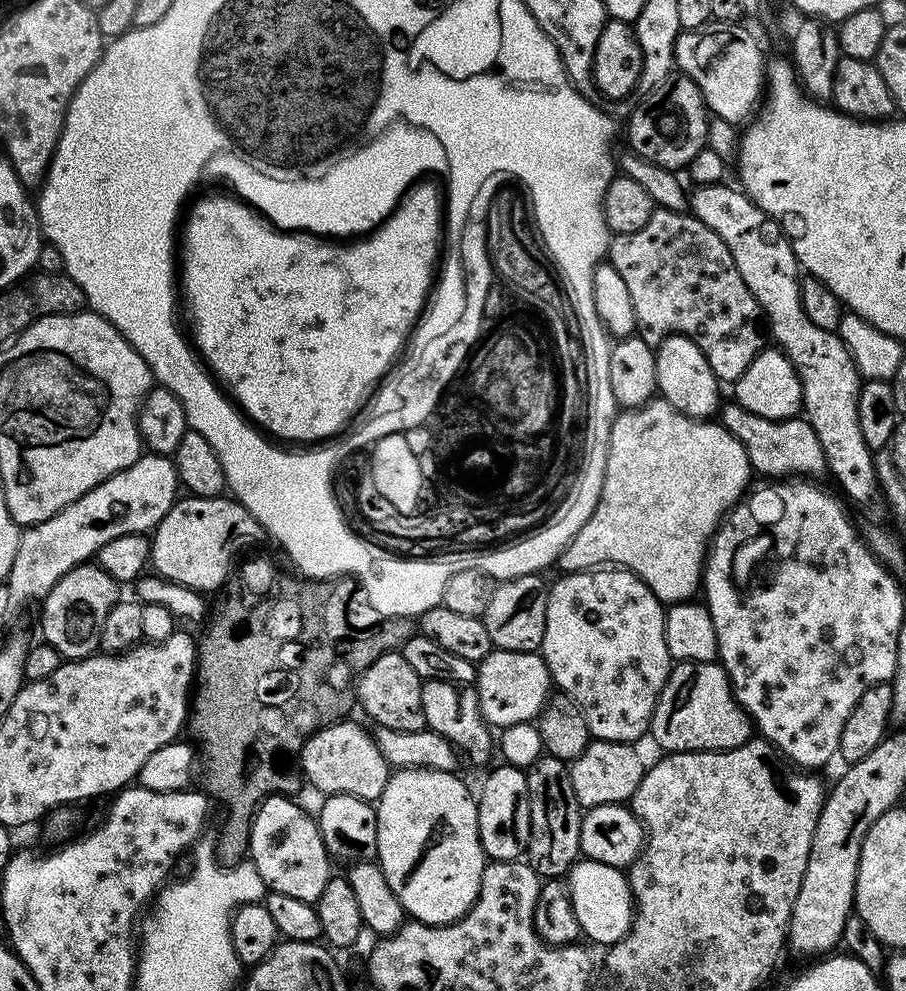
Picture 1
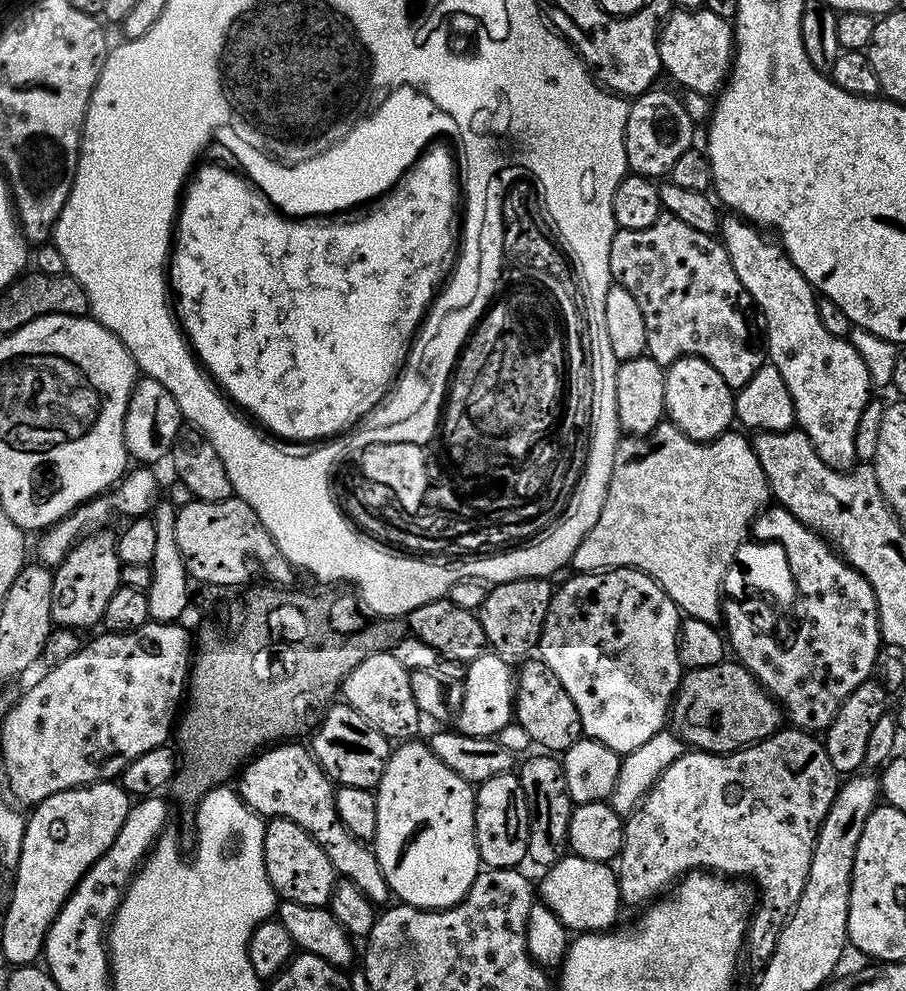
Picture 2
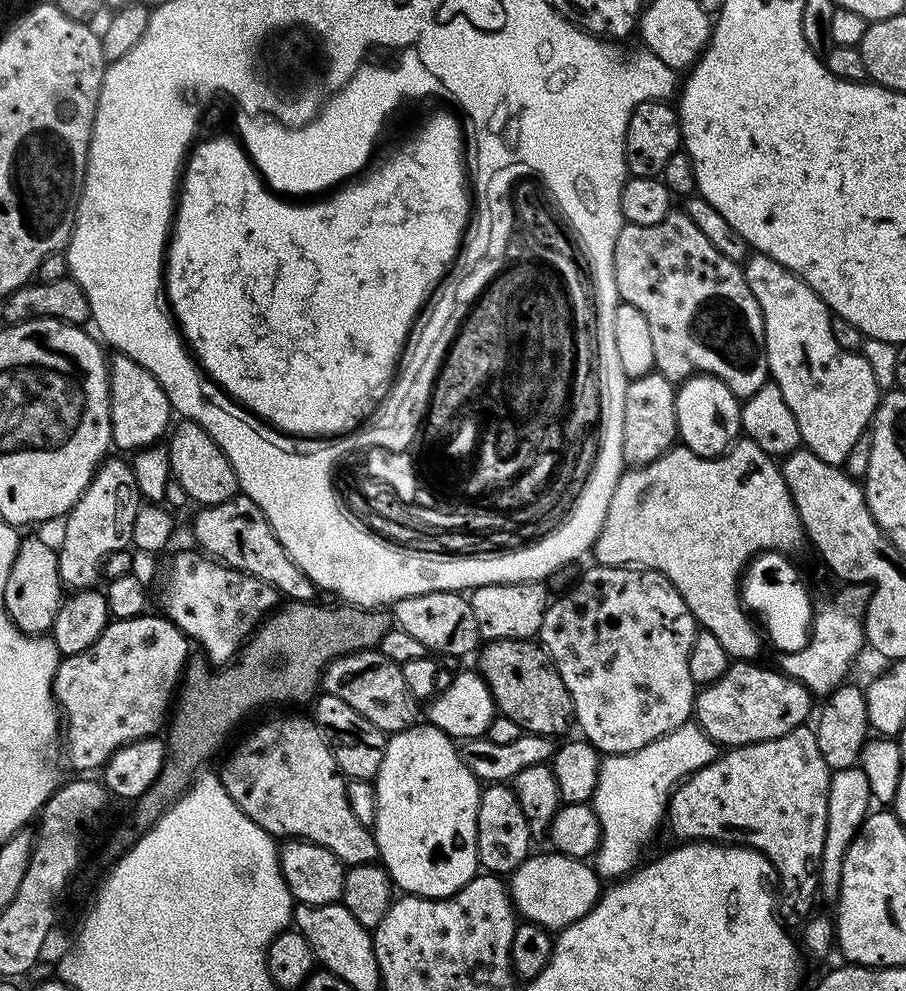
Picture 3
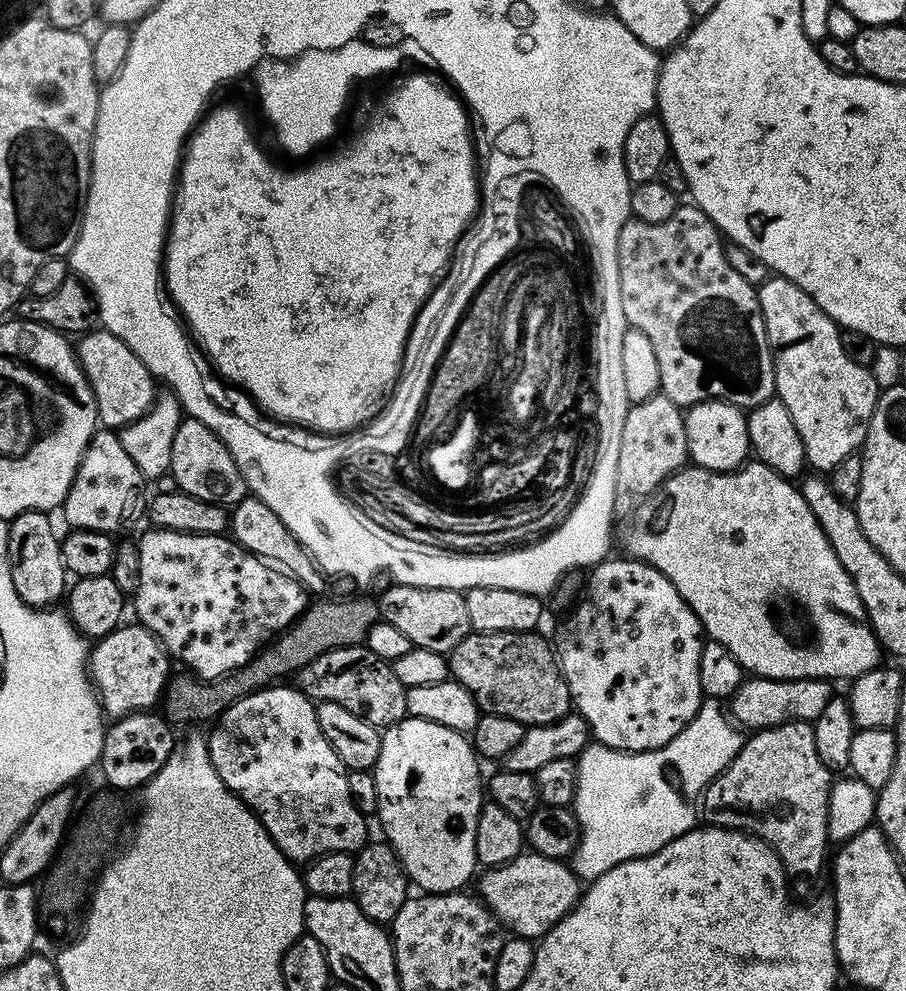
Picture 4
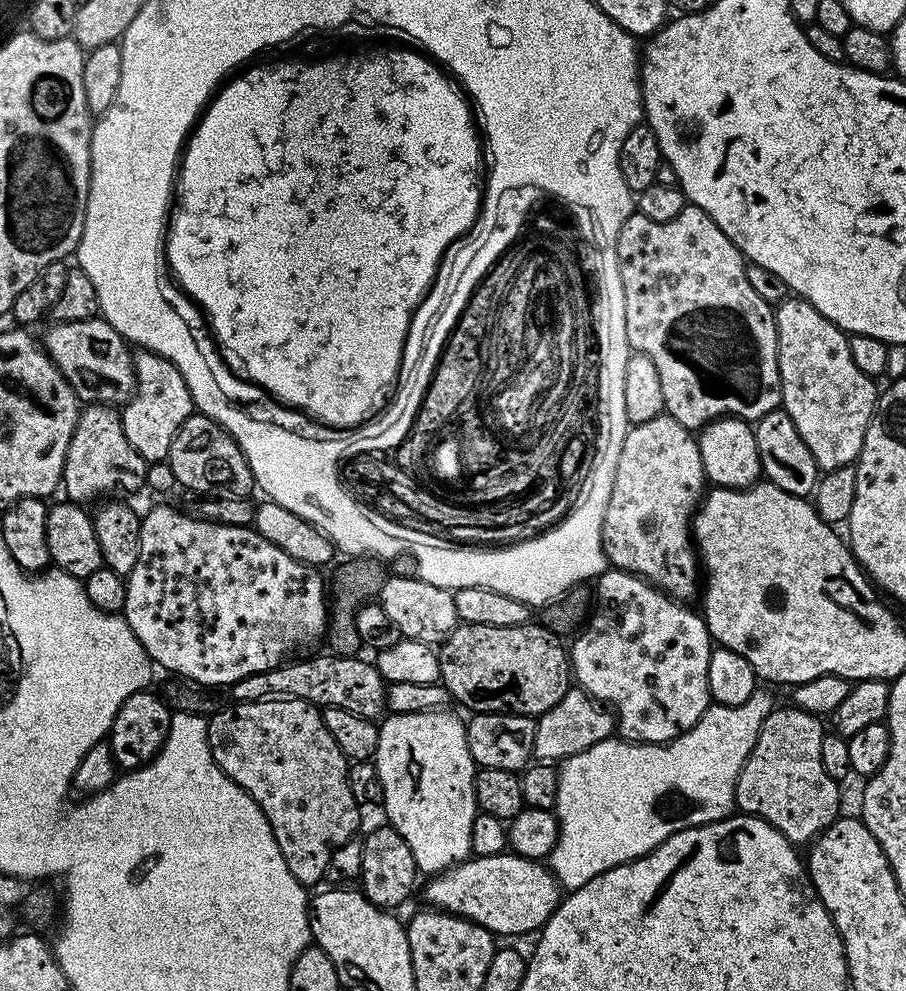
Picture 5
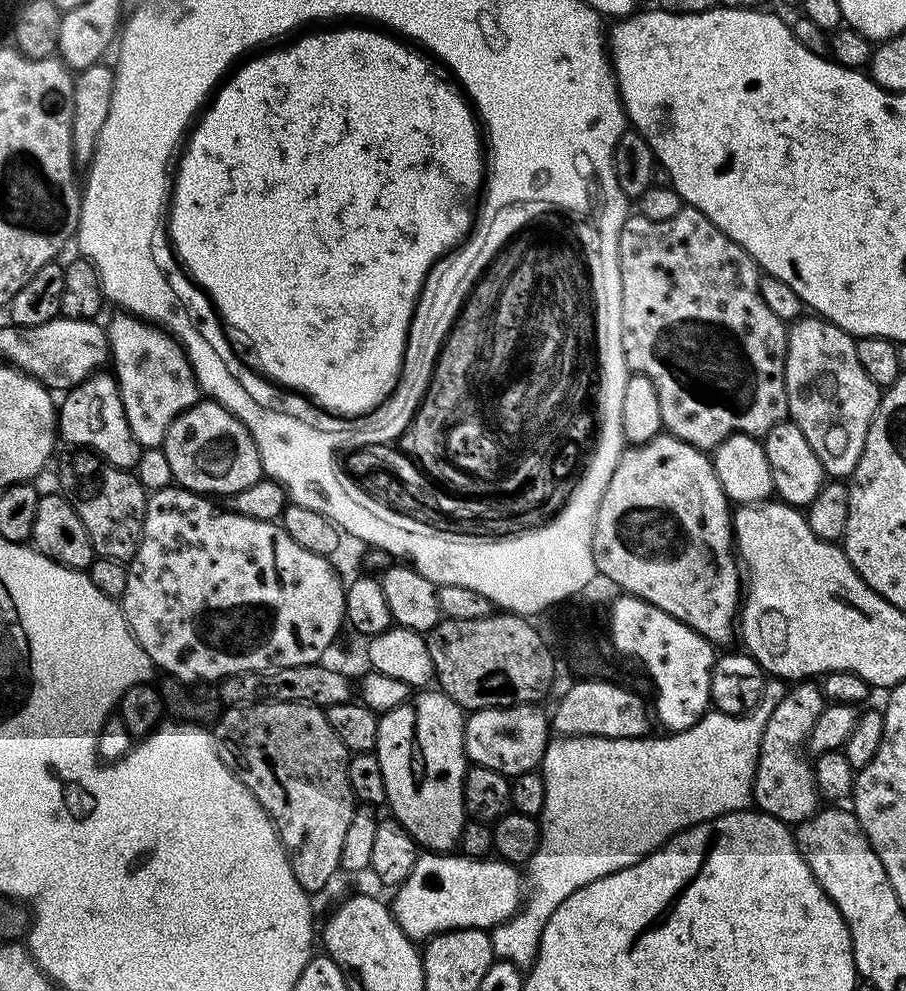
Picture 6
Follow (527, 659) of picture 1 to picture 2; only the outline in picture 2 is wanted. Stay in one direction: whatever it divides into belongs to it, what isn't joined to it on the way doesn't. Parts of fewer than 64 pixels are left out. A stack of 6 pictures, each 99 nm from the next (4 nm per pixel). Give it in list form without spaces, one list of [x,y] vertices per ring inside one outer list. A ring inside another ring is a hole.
[[[485,650],[481,656],[467,661],[468,673],[464,676],[464,693],[460,696],[460,713],[456,716],[455,731],[467,736],[495,737],[502,726],[513,723],[516,682],[514,668],[502,656]]]

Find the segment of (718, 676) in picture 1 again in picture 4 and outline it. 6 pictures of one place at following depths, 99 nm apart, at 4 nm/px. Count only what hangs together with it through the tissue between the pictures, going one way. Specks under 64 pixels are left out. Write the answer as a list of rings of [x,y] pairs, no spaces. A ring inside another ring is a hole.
[[[759,678],[745,679],[737,692],[730,697],[732,712],[730,716],[741,729],[759,730],[773,728],[786,722],[807,720],[814,722],[822,710],[826,710],[826,702],[834,695],[833,685],[824,678],[811,680],[762,680]]]

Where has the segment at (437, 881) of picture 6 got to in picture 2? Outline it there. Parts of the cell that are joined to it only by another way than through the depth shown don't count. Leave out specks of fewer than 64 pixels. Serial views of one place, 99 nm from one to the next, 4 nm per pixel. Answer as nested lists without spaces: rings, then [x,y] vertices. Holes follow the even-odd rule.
[[[565,854],[545,872],[548,873],[541,878],[540,884],[538,880],[539,899],[551,912],[558,914],[565,928],[576,934],[603,932],[617,923],[616,915],[620,908],[622,909],[620,881],[605,861],[587,860],[575,854]]]

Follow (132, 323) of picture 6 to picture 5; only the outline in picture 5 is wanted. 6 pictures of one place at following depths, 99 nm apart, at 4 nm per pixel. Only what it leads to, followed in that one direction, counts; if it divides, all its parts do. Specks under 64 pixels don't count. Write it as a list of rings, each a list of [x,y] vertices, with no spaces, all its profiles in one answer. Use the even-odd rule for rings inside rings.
[[[143,350],[133,351],[132,365],[136,388],[120,412],[122,430],[126,430],[130,446],[138,450],[143,460],[147,460],[149,464],[159,464],[167,461],[170,446],[174,442],[174,434],[178,434],[182,422],[186,422],[186,418],[194,415],[190,386],[186,386],[186,378],[182,378],[178,366],[162,358],[162,354]]]

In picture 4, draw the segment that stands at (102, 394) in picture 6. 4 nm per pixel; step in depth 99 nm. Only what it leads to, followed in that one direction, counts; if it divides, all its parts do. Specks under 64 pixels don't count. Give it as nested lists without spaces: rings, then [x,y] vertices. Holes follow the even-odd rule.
[[[98,430],[82,454],[82,462],[62,505],[64,520],[69,524],[67,527],[116,534],[135,514],[140,504],[140,487],[145,484],[138,466],[134,466],[130,454],[126,454],[122,447],[119,435],[112,430]]]

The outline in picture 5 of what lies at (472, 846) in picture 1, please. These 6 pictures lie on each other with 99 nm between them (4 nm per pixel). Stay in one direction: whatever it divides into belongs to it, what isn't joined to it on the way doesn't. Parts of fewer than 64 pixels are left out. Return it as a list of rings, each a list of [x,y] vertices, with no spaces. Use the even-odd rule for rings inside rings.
[[[448,711],[389,715],[383,721],[385,724],[379,725],[378,750],[374,757],[376,769],[382,778],[382,809],[388,815],[387,823],[398,830],[402,838],[406,838],[406,846],[410,846],[410,854],[414,854],[417,869],[427,874],[439,874],[447,868],[455,868],[472,856],[470,826],[474,826],[478,811],[474,794],[478,766],[470,754],[468,729],[463,719],[460,721],[454,713]]]

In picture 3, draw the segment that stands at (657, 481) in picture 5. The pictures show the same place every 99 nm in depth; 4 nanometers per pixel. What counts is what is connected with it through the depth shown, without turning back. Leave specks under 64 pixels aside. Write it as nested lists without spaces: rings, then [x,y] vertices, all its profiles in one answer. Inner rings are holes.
[[[658,371],[647,372],[626,386],[626,427],[622,429],[622,450],[628,466],[647,466],[677,443],[676,430],[677,385]]]

